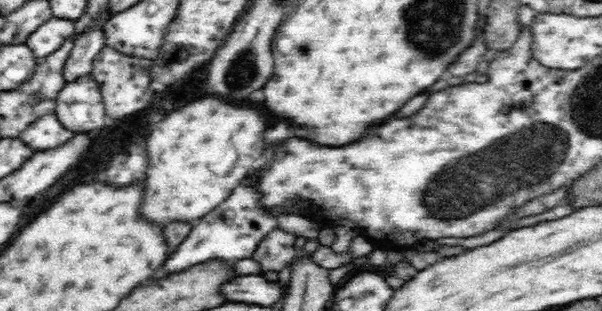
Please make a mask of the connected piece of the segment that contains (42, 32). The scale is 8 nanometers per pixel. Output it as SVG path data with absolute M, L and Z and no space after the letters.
M51 19L45 25L41 25L31 37L27 39L29 49L35 53L35 57L47 57L55 49L61 47L61 43L73 33L73 21L67 19Z

